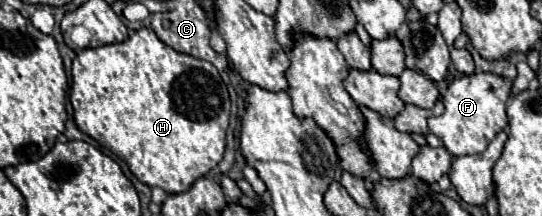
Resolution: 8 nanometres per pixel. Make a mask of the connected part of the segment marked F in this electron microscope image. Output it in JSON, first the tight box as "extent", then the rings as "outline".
{"extent":[428,72,512,156],"outline":[[[480,72],[480,74],[460,76],[448,86],[446,94],[442,96],[446,108],[444,114],[430,118],[428,128],[444,142],[446,150],[452,156],[480,154],[486,150],[486,146],[494,140],[498,132],[508,128],[506,102],[510,96],[512,96],[512,80],[500,74]]]}

